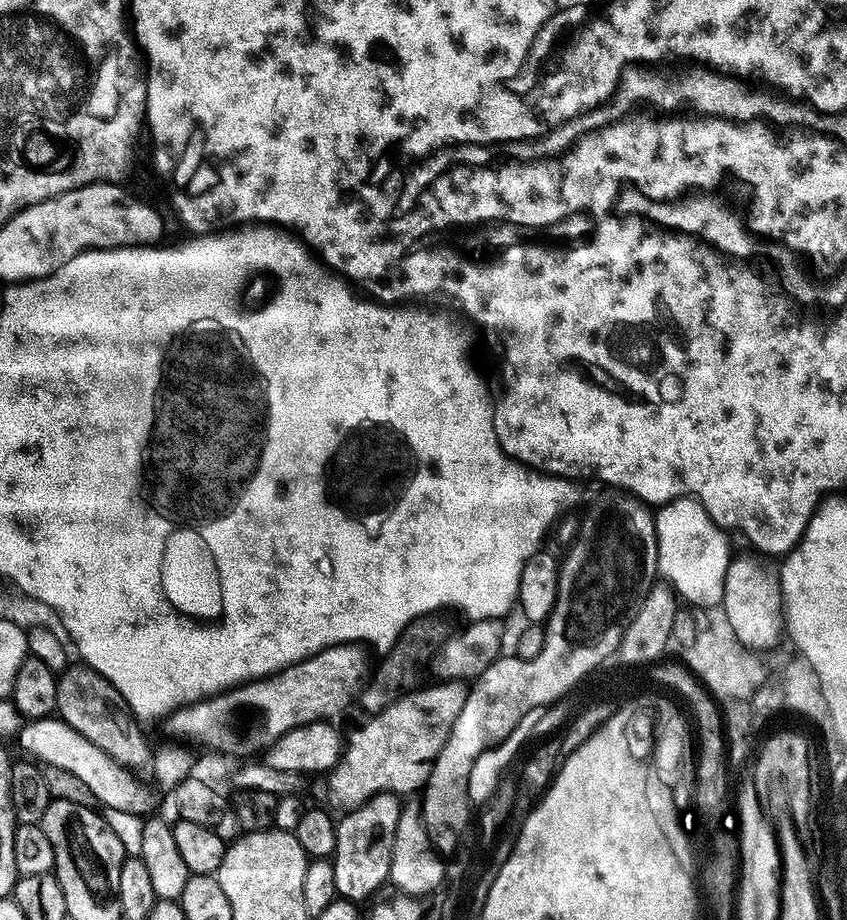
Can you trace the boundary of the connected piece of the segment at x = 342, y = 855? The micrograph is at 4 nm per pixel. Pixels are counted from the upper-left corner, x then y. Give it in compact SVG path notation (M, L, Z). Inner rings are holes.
M391 792L371 796L365 804L345 811L336 825L336 850L331 857L336 891L353 902L375 897L388 880L390 858L394 850L394 830L398 830L401 801Z

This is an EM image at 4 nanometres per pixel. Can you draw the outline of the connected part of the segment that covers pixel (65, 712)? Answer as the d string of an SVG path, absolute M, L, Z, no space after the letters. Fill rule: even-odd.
M72 666L59 673L56 689L56 712L78 734L82 734L98 750L110 754L119 764L140 774L143 768L151 769L154 764L154 748L144 737L141 721L130 710L126 698L118 694L116 687L105 676L87 666Z

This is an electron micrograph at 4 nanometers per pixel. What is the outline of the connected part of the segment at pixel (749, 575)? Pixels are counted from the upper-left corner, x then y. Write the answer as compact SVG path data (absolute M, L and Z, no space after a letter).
M752 558L731 559L725 574L725 592L721 606L724 607L730 626L737 640L754 652L774 645L781 632L782 636L782 601L779 585L770 582L765 570Z

